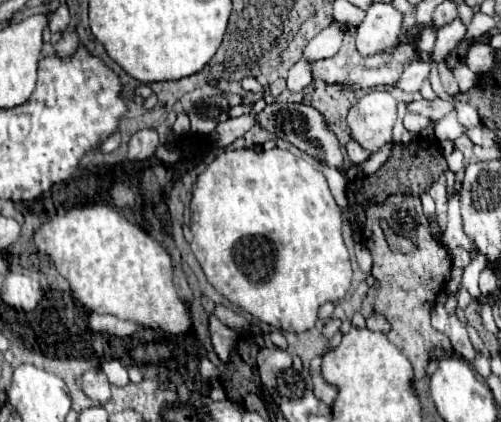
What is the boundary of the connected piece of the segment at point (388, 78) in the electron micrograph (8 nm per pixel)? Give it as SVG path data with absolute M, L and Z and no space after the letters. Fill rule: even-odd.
M347 29L345 39L343 39L343 47L339 49L339 53L331 59L323 59L313 63L313 77L315 79L323 79L327 83L339 83L345 87L395 87L397 81L401 79L405 67L417 59L417 53L411 45L407 45L405 41L399 43L393 53L391 51L381 51L377 55L371 57L361 57L355 49L355 29Z

